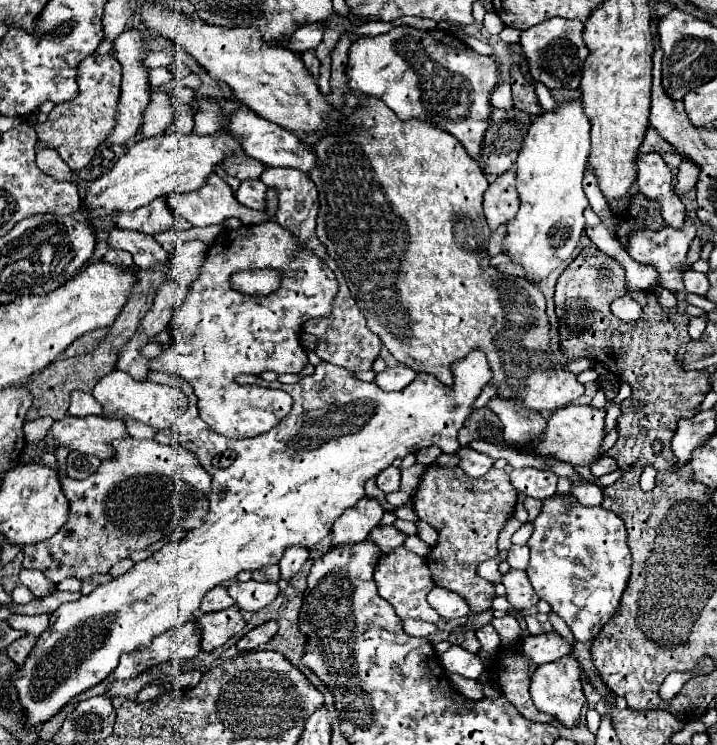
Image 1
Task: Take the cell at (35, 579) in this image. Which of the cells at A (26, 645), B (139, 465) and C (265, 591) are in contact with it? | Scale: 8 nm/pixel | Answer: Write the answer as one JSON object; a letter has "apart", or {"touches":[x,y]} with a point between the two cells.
{"A":"apart","B":{"touches":[41,572]},"C":"apart"}

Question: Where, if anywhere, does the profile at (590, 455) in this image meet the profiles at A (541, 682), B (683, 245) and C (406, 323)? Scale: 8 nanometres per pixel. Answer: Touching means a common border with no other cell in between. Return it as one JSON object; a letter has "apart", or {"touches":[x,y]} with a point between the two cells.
{"A":"apart","B":"apart","C":{"touches":[562,406]}}

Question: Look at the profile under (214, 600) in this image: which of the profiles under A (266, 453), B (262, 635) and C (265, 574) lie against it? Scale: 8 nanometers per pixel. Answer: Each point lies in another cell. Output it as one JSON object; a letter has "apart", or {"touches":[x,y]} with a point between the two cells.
{"A":{"touches":[205,595]},"B":"apart","C":"apart"}

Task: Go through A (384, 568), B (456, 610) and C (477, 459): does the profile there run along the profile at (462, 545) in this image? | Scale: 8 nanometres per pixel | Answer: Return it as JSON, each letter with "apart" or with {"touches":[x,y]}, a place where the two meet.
{"A":{"touches":[430,570]},"B":{"touches":[457,594]},"C":{"touches":[473,477]}}

